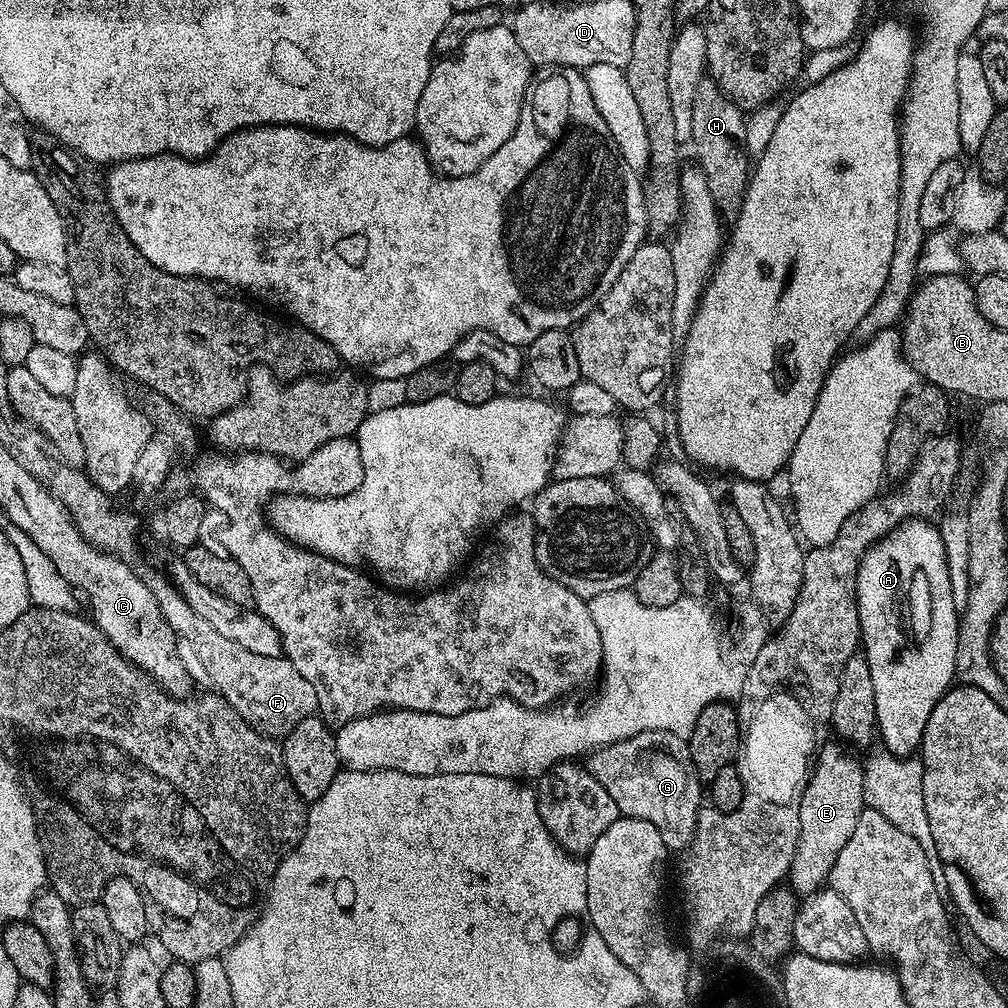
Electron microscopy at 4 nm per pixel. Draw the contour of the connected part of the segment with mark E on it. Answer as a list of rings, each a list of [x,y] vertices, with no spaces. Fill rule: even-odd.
[[[825,743],[816,755],[812,777],[808,779],[805,793],[802,794],[801,834],[790,873],[791,887],[800,894],[819,892],[829,883],[834,858],[838,858],[850,834],[854,834],[854,826],[858,826],[858,818],[865,807],[864,764],[848,753],[849,749],[843,743],[832,743]]]

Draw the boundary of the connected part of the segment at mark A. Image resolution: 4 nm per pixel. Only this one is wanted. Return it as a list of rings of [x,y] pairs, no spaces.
[[[913,518],[892,529],[887,536],[877,540],[868,553],[862,558],[860,569],[856,575],[856,597],[858,598],[858,618],[860,619],[860,639],[862,655],[869,664],[871,681],[874,682],[874,703],[877,710],[876,726],[878,736],[887,746],[887,751],[897,758],[908,758],[919,749],[922,734],[926,730],[926,722],[930,722],[930,710],[936,705],[949,688],[953,687],[956,675],[956,655],[958,654],[958,630],[960,629],[960,612],[954,604],[951,594],[950,570],[947,569],[946,550],[943,548],[943,538],[939,527],[931,519]]]

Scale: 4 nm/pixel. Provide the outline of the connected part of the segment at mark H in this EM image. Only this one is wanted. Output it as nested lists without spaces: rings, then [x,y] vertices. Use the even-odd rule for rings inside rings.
[[[711,78],[701,79],[698,94],[694,94],[690,144],[691,147],[696,147],[695,163],[706,178],[716,208],[728,222],[735,220],[739,214],[750,179],[750,160],[748,164],[748,156],[744,153],[744,139],[748,136],[744,116],[742,109],[733,100],[728,99]]]

